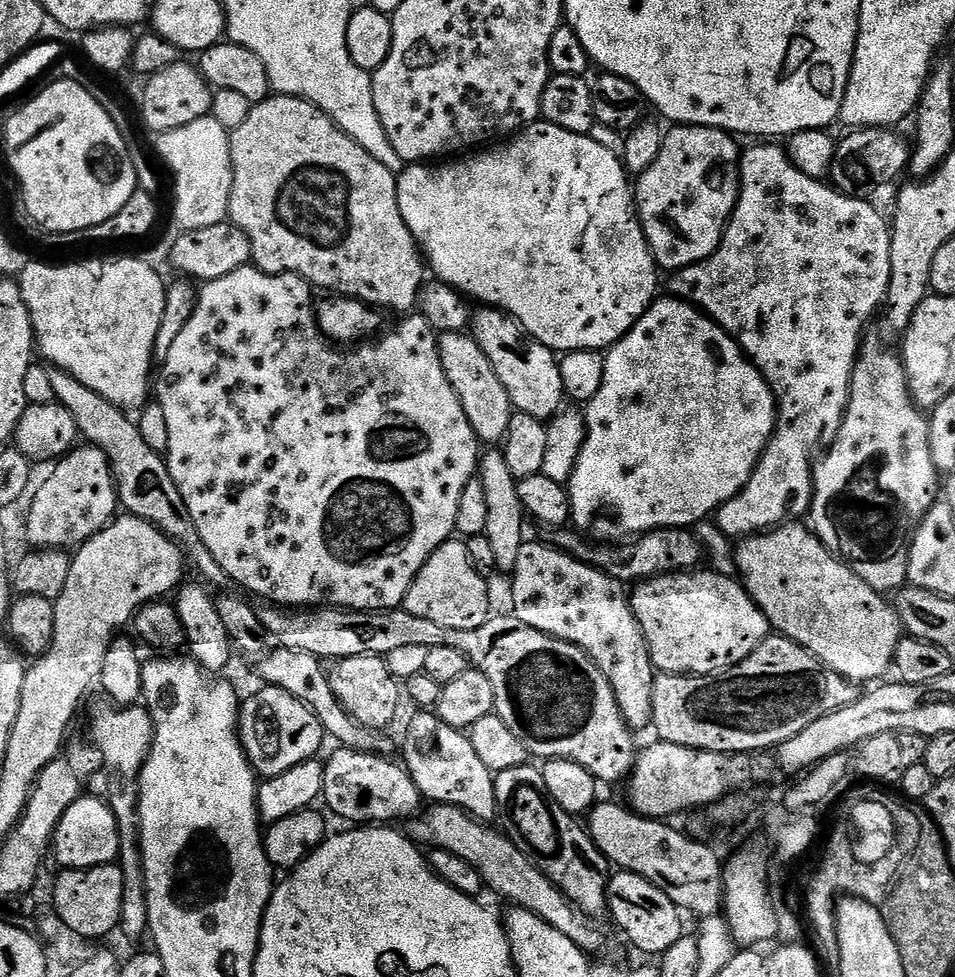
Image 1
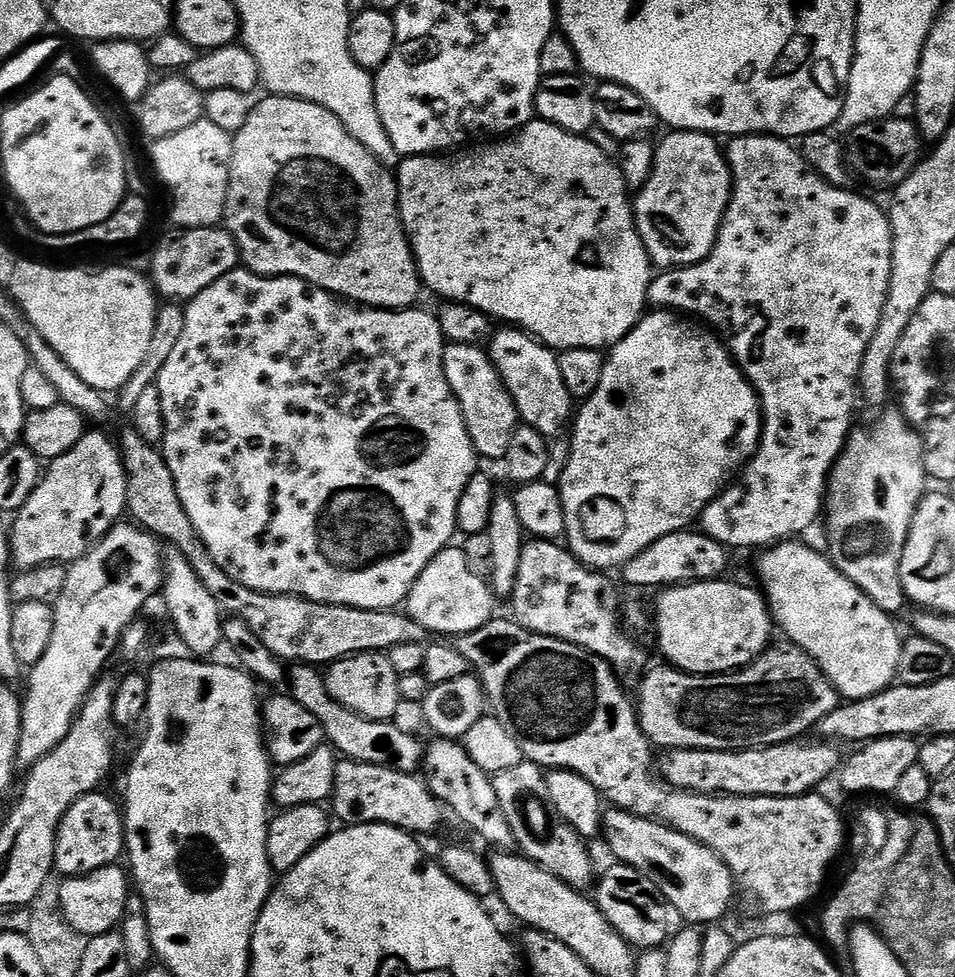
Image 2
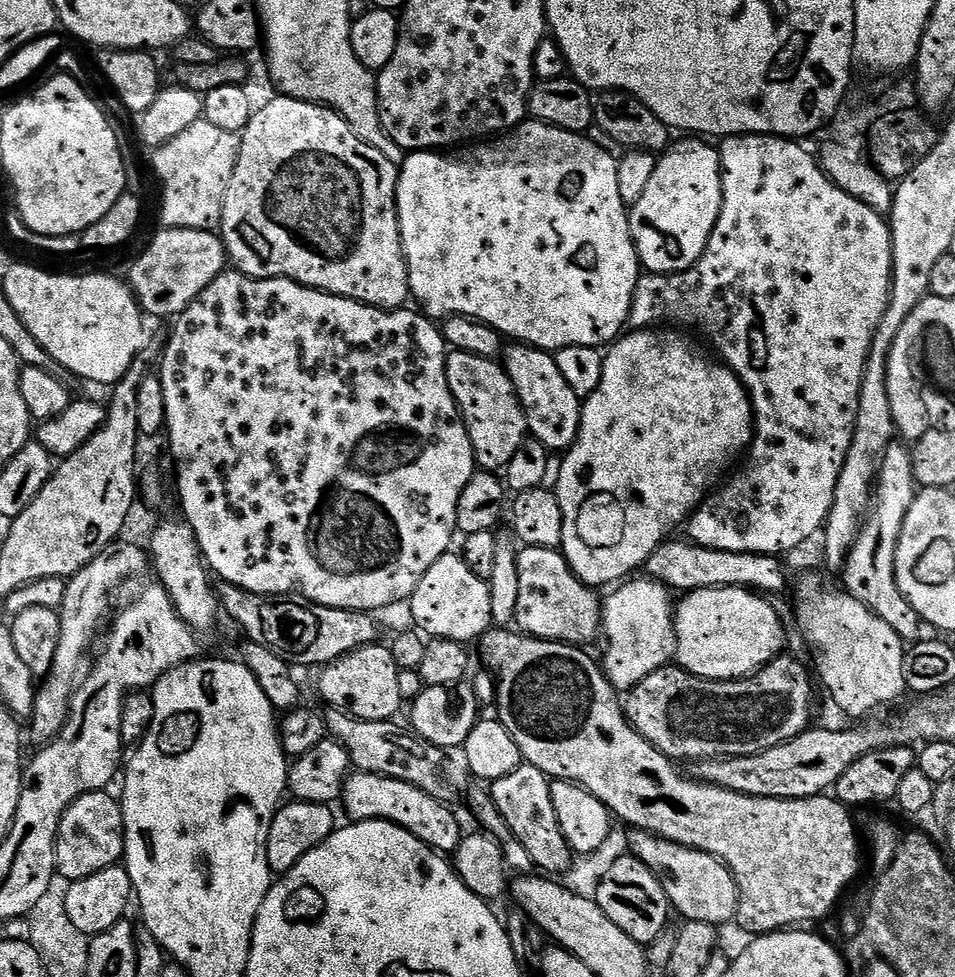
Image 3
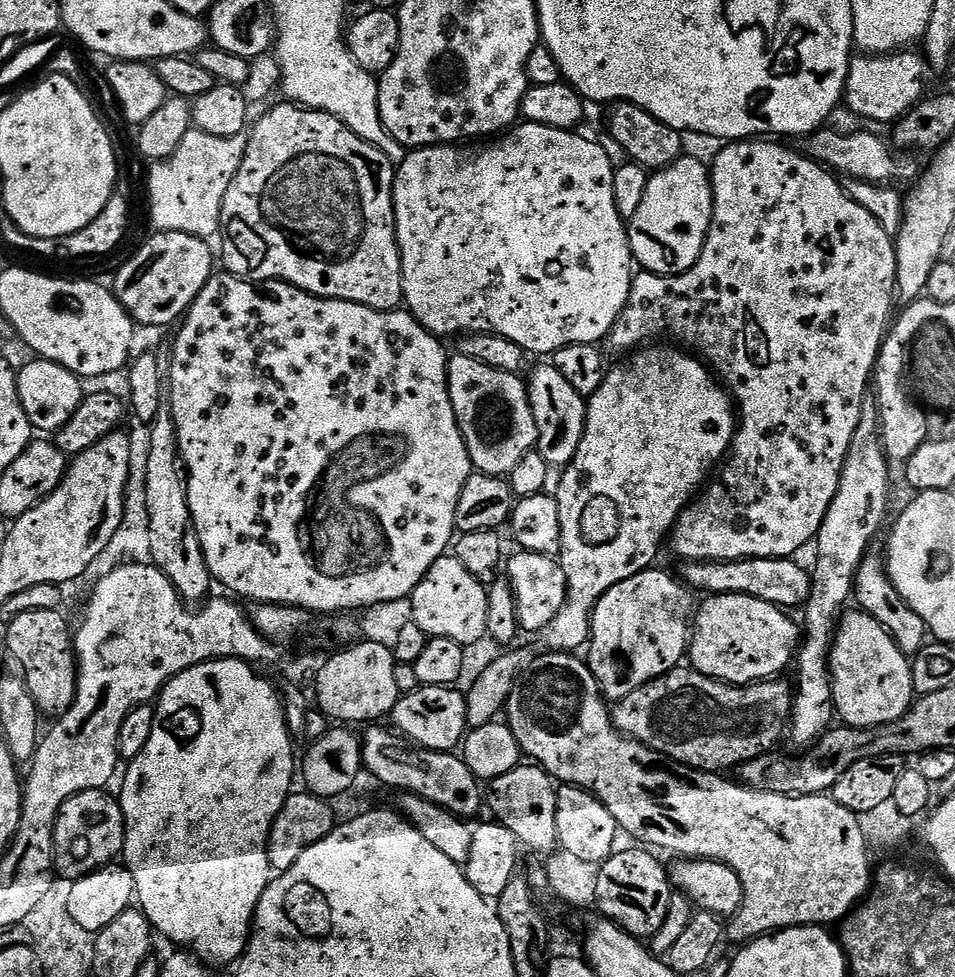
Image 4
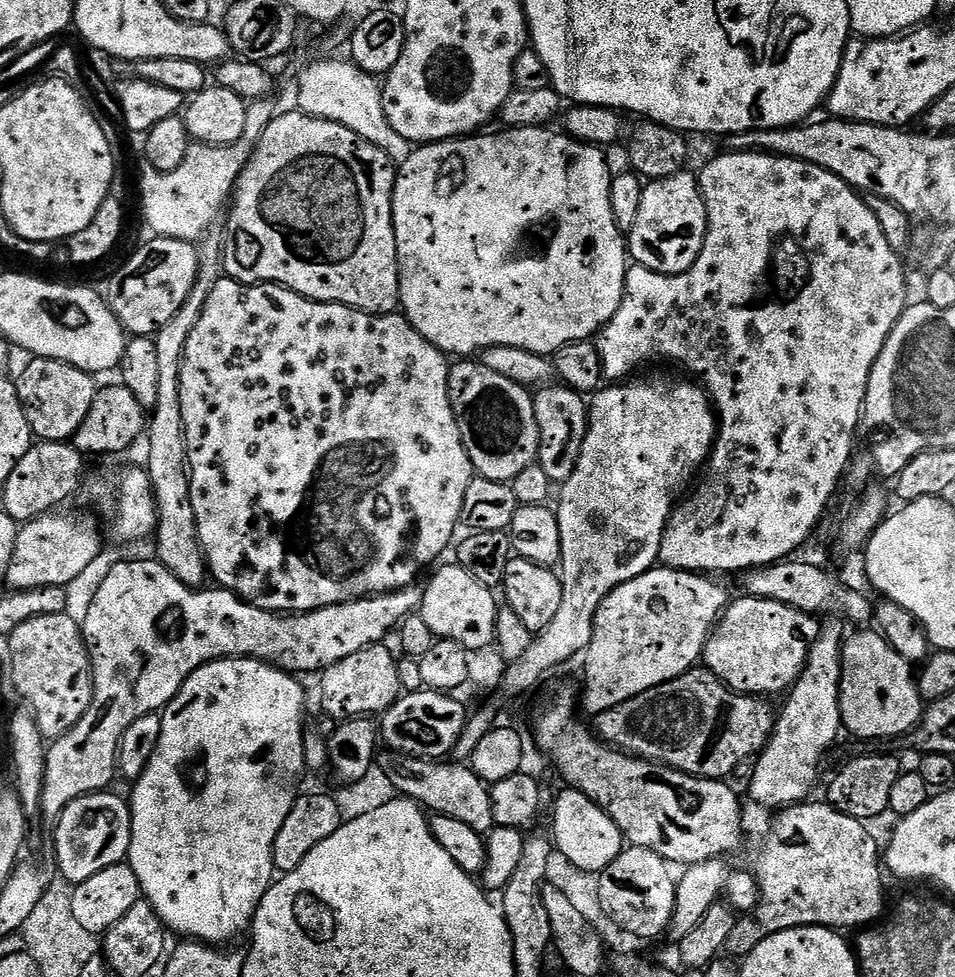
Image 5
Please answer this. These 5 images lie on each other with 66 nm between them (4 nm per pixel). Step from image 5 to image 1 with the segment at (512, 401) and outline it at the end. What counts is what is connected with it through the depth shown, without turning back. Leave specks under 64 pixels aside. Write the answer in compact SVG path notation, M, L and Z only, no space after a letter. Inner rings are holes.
M446 332L439 341L442 370L446 370L446 378L450 378L450 386L454 386L454 394L458 394L458 402L462 402L477 440L488 446L499 445L508 432L514 409L506 386L502 386L494 366L490 366L490 358L482 354L482 346L468 332Z

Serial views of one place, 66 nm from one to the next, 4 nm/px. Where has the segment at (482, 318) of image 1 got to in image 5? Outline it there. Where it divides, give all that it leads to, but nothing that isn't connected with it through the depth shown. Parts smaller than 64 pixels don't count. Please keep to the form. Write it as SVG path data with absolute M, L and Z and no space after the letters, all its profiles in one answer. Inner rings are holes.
M553 382L537 391L536 417L540 427L540 454L538 462L546 474L550 474L553 482L563 482L574 474L578 466L578 458L582 454L582 446L588 433L589 401L579 392L560 382Z

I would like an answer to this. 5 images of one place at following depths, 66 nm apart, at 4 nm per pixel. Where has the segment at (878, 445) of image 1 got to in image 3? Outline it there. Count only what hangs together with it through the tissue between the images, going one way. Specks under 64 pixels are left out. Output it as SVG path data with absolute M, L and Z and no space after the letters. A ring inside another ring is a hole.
M893 442L888 445L888 453L884 456L884 461L880 466L880 474L874 485L874 499L870 505L870 511L866 517L866 523L861 527L860 533L856 535L854 546L848 555L848 561L844 563L842 575L844 575L843 591L849 592L852 596L858 598L860 602L866 605L871 612L878 614L894 634L898 634L900 639L905 642L912 642L921 635L920 627L922 621L920 616L914 610L911 602L903 596L896 581L895 572L895 554L898 550L899 535L902 534L903 520L906 518L907 511L910 510L911 503L914 502L918 485L914 478L912 469L911 451L903 443Z

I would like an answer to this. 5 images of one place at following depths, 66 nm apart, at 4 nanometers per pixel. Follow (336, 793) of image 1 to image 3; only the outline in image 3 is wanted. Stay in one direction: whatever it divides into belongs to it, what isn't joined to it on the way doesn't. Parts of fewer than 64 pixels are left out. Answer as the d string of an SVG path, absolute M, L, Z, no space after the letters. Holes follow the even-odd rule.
M353 771L344 783L343 804L349 821L389 820L441 854L455 853L462 839L460 820L448 809L451 807L445 801L418 790L418 786L410 786L410 782L398 782L398 778Z

